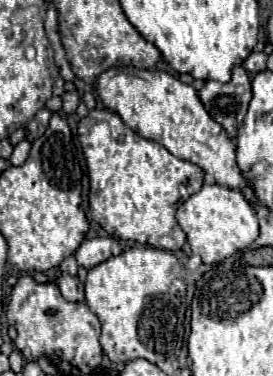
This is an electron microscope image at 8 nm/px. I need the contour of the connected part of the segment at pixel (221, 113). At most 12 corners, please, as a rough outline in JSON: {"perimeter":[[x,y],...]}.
{"perimeter":[[236,67],[228,83],[206,81],[198,97],[234,139],[252,99],[250,77]]}

